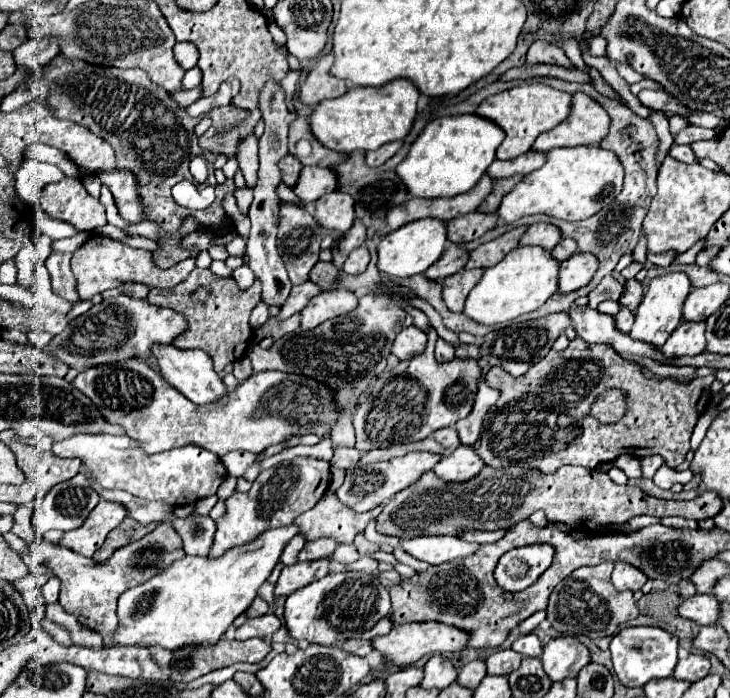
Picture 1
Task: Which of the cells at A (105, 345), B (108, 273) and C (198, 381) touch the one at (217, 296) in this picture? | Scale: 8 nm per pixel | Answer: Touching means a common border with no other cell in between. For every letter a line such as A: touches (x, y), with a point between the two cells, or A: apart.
A: touches (172, 310)
B: touches (175, 284)
C: touches (204, 352)

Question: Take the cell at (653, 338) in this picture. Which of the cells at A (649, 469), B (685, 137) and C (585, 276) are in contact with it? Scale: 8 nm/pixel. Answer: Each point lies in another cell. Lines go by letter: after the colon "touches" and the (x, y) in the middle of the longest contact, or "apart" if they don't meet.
A: apart
B: apart
C: apart

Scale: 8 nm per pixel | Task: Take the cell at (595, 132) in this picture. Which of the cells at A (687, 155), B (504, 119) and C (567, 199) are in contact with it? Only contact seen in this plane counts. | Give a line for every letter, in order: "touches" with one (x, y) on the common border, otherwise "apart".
A: apart
B: touches (553, 126)
C: touches (571, 146)

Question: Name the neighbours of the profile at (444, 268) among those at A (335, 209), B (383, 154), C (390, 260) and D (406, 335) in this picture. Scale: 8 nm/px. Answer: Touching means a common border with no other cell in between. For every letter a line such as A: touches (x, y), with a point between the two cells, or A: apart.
A: apart
B: apart
C: touches (437, 260)
D: apart

